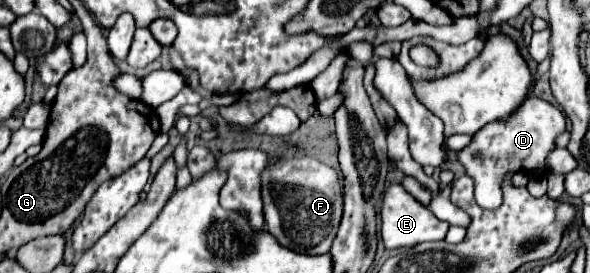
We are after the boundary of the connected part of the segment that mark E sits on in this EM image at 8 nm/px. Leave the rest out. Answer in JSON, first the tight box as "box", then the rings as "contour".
{"box":[380,185,450,249],"contour":[[[390,185],[386,189],[384,199],[382,199],[382,207],[380,207],[380,219],[382,219],[380,235],[382,235],[386,249],[414,247],[424,241],[440,241],[440,239],[444,239],[444,235],[450,227],[448,223],[436,219],[436,215],[428,207],[424,207],[414,197],[410,197],[410,193],[406,193],[406,189],[402,185]]]}

